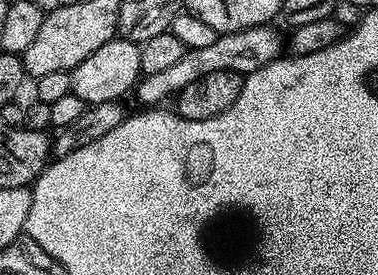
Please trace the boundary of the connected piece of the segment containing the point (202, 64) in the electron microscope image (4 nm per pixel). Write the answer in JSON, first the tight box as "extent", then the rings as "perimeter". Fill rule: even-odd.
{"extent":[133,25,283,108],"perimeter":[[[270,25],[254,26],[245,28],[241,32],[229,32],[212,37],[205,48],[184,49],[181,60],[176,60],[172,66],[165,68],[162,72],[153,72],[152,74],[143,74],[139,81],[135,83],[133,98],[140,102],[140,107],[155,108],[166,100],[174,99],[185,84],[193,84],[193,80],[201,80],[209,72],[233,72],[240,76],[246,76],[257,72],[257,68],[265,64],[276,61],[280,57],[283,42],[281,34],[271,30]]]}

